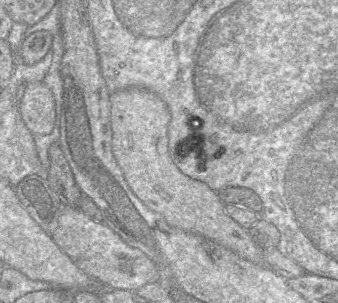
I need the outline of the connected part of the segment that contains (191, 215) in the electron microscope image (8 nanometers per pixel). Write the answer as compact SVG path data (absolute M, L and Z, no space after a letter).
M131 87L110 94L112 151L132 192L143 204L164 217L175 228L215 242L241 258L263 264L263 248L225 212L225 203L207 184L183 174L168 152L170 113L154 92Z

